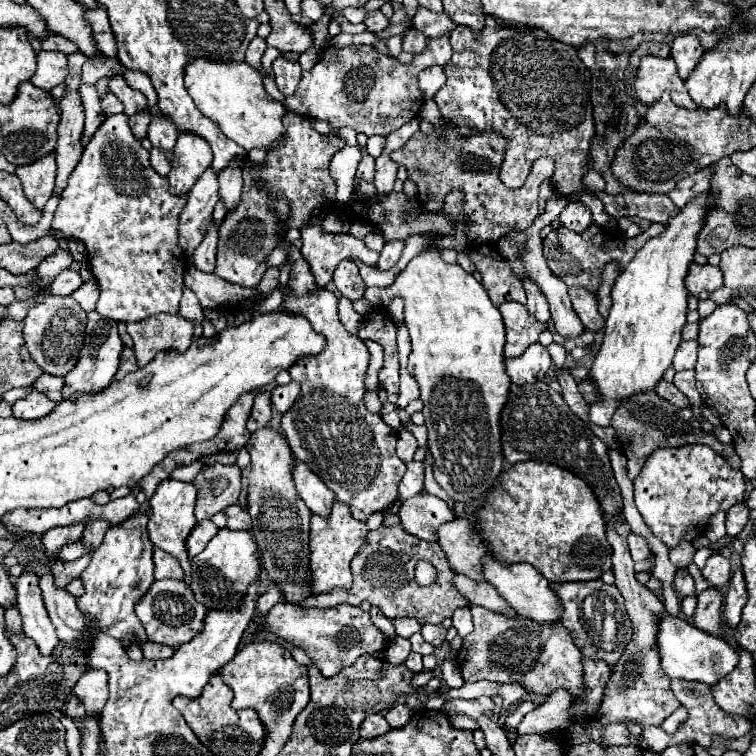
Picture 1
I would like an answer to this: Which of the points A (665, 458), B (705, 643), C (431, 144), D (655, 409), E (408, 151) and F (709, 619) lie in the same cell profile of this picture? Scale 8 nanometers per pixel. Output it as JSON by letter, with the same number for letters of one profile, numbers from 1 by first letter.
{"A":1,"B":2,"C":3,"D":4,"E":3,"F":5}

